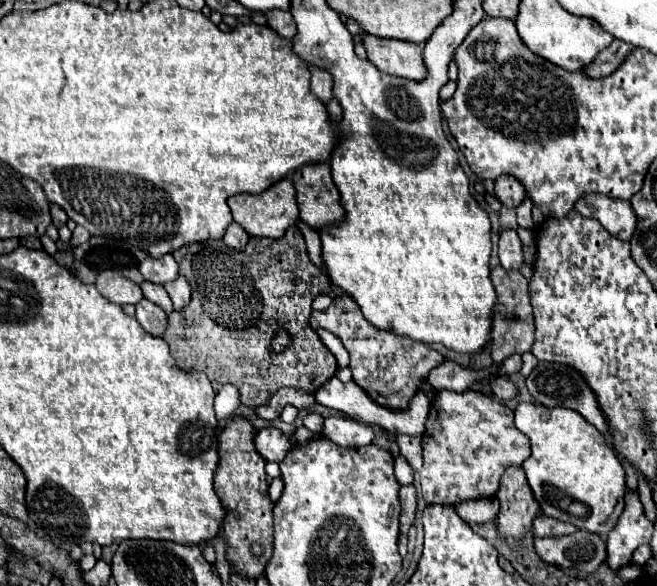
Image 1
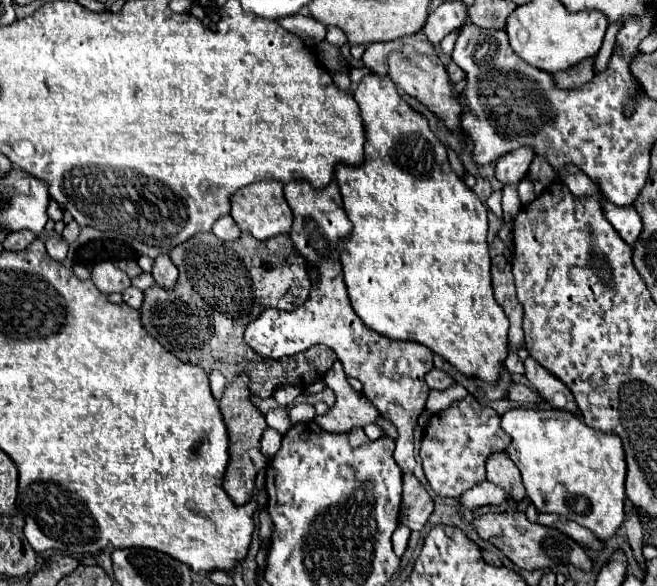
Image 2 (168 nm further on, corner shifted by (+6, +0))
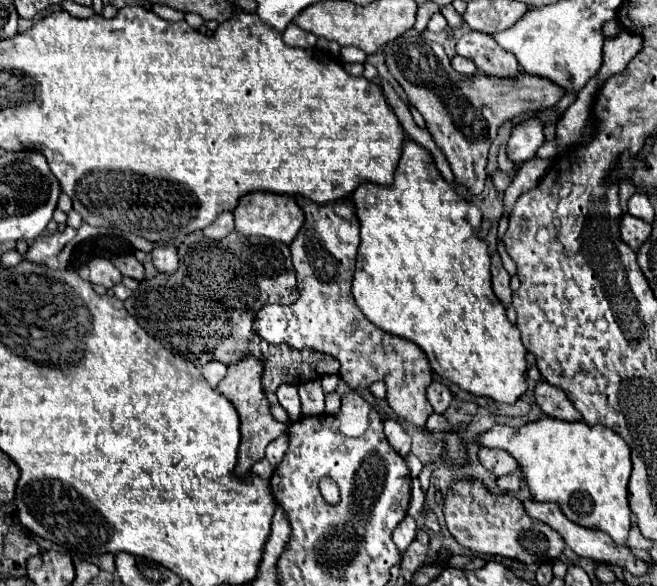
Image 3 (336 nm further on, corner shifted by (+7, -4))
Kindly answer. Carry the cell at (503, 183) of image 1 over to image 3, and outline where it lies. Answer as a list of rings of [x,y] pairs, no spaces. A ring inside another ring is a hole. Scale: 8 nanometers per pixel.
[[[530,116],[522,124],[512,128],[512,136],[508,140],[508,156],[510,160],[520,166],[536,156],[536,150],[544,142],[544,124],[540,118]]]

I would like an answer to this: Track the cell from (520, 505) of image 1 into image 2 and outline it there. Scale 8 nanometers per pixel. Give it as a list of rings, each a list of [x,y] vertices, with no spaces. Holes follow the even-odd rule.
[[[503,452],[495,454],[487,460],[487,480],[501,486],[515,502],[521,502],[525,498],[525,488],[521,482],[521,474],[513,460]]]

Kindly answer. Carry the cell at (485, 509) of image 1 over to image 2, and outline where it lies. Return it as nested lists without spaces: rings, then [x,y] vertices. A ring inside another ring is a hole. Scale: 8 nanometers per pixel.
[[[481,482],[467,490],[461,496],[461,506],[463,508],[479,508],[479,506],[499,506],[503,500],[507,500],[505,490],[497,488],[493,482]]]

